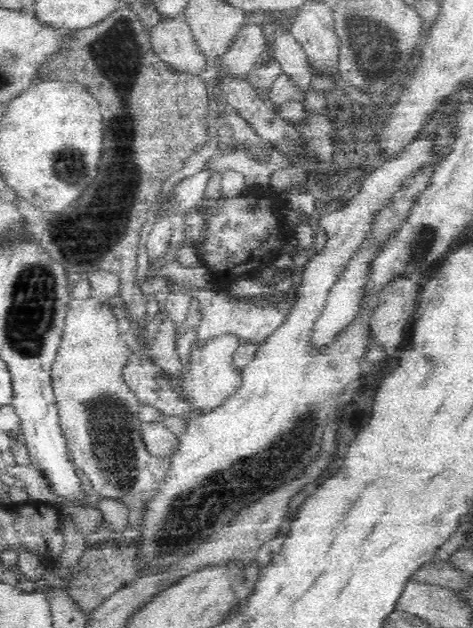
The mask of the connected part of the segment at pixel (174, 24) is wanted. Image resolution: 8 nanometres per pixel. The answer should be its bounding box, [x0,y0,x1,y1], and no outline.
[148,17,206,75]

